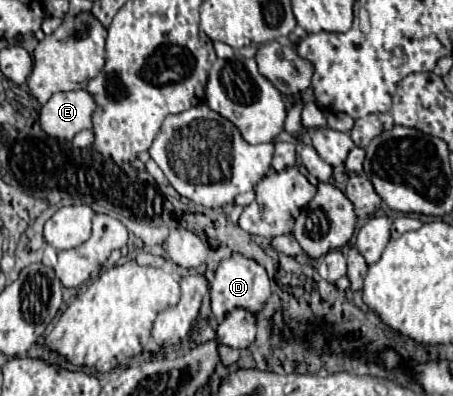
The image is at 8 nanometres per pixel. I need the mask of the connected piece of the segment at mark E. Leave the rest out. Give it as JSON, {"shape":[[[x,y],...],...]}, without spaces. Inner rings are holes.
{"shape":[[[86,90],[56,92],[40,110],[42,130],[58,140],[72,140],[80,130],[90,128],[94,100]]]}

